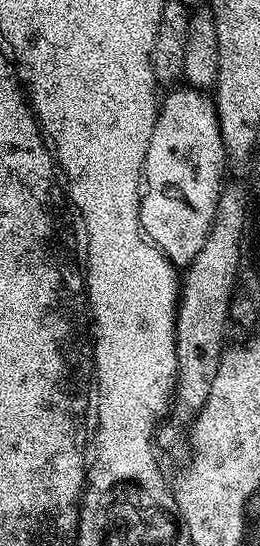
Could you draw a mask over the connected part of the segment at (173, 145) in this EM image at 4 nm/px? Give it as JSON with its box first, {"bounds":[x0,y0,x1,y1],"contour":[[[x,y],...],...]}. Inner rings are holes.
{"bounds":[139,86,229,266],"contour":[[[175,86],[170,89],[171,92],[167,97],[162,97],[161,103],[158,105],[155,113],[155,125],[153,126],[153,138],[149,138],[149,150],[145,154],[145,162],[143,163],[143,177],[142,183],[145,187],[141,192],[141,199],[139,202],[139,224],[143,227],[143,234],[151,241],[155,247],[160,248],[169,258],[169,262],[176,266],[186,266],[193,262],[193,258],[197,258],[197,253],[205,246],[209,230],[215,221],[217,214],[217,206],[219,205],[219,193],[225,187],[223,181],[223,163],[228,163],[229,157],[227,148],[223,145],[221,138],[221,130],[219,129],[219,115],[215,109],[214,99],[206,91],[190,86]]]}

